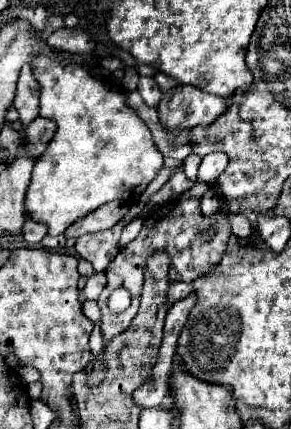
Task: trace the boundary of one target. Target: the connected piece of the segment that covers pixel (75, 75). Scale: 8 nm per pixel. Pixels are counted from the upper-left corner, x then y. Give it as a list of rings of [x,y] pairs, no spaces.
[[[37,55],[31,63],[33,75],[41,85],[41,117],[55,119],[57,131],[33,167],[31,185],[25,195],[25,209],[29,217],[45,223],[49,227],[49,235],[61,235],[71,223],[109,201],[139,201],[145,187],[163,169],[163,153],[153,143],[149,127],[131,107],[125,105],[125,95],[117,87],[107,87],[93,79],[81,65],[63,65],[45,55]]]

